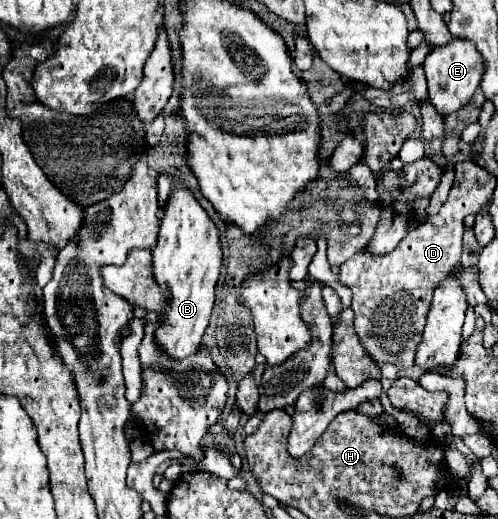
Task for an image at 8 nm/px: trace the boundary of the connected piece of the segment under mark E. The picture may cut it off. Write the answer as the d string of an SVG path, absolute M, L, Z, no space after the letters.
M452 40L446 46L436 46L424 60L424 70L428 78L428 96L438 114L448 116L458 112L464 104L470 102L474 90L482 78L482 56L474 52L474 44L466 44L466 40Z

